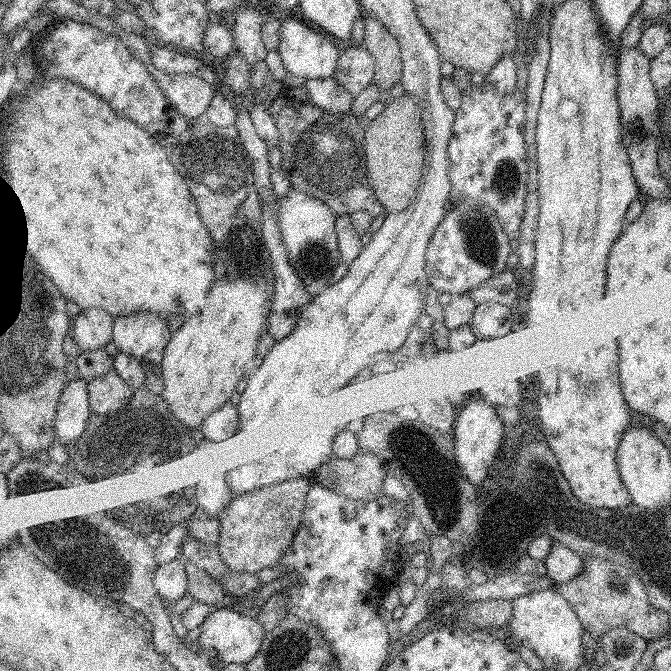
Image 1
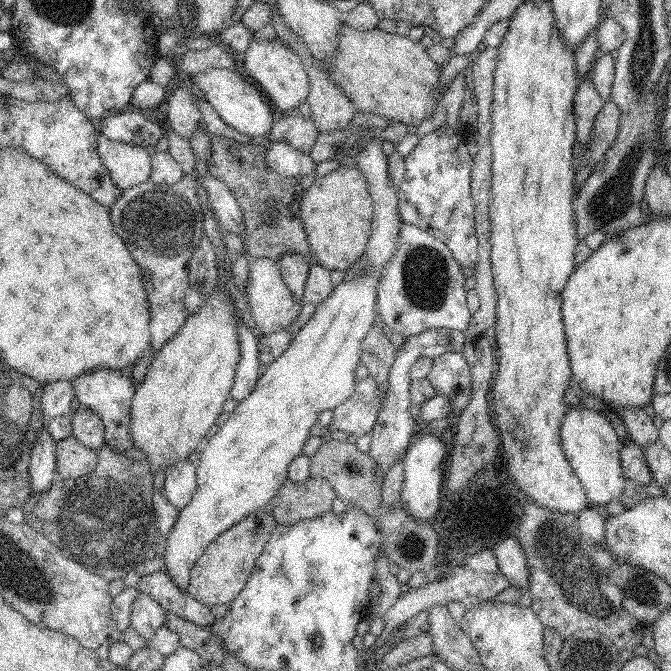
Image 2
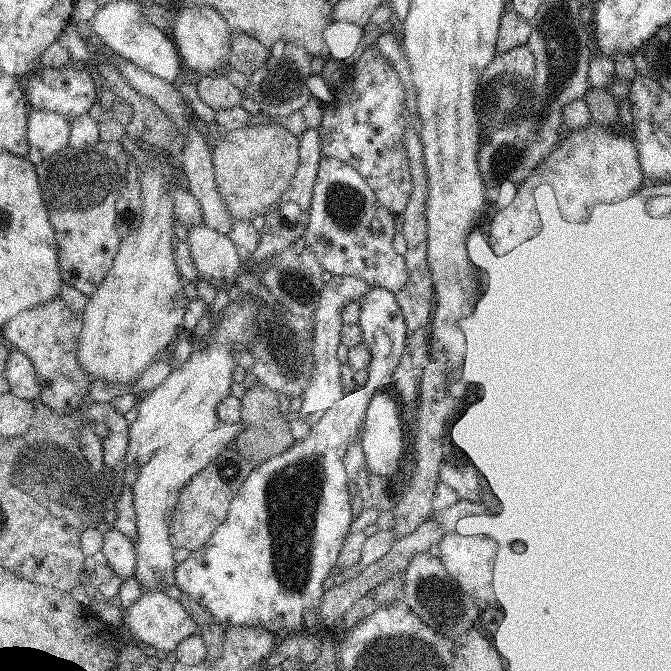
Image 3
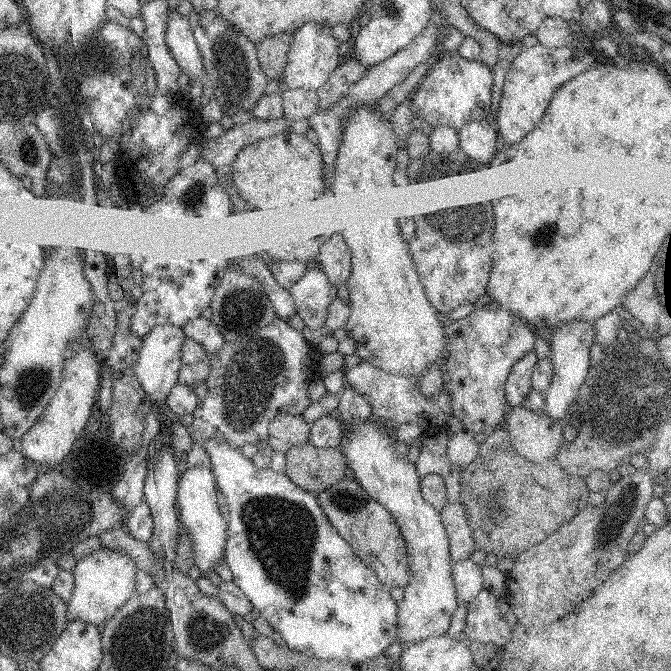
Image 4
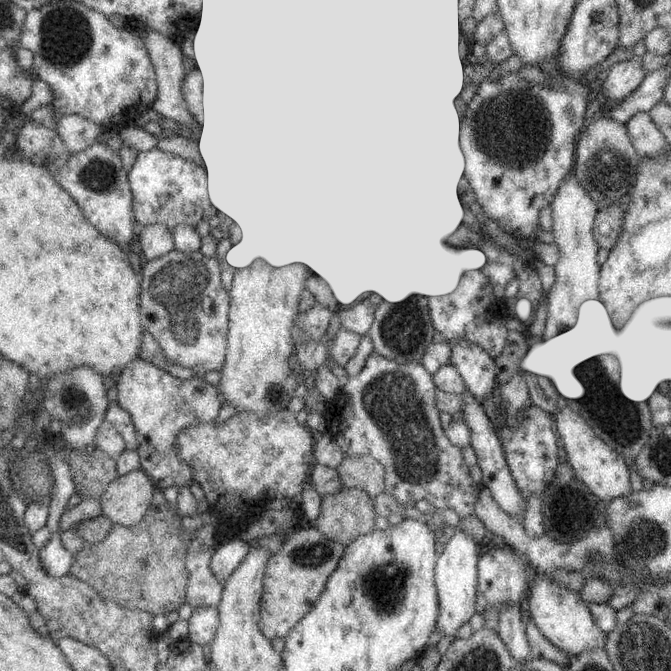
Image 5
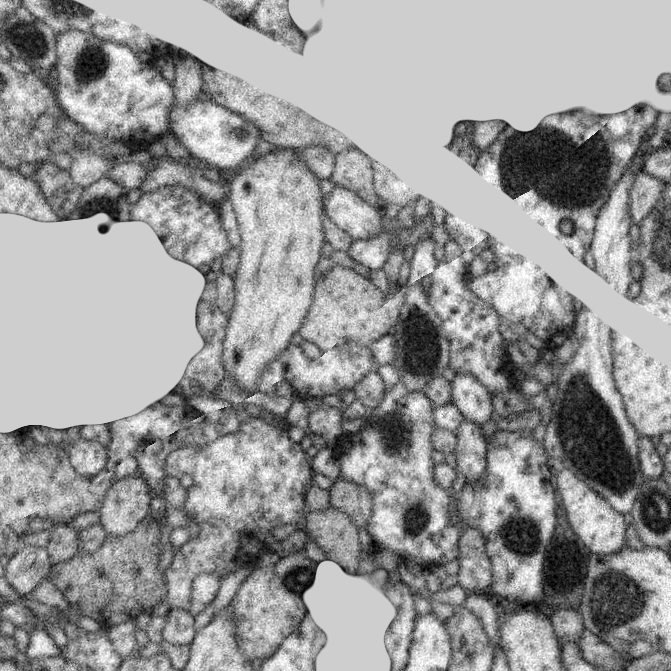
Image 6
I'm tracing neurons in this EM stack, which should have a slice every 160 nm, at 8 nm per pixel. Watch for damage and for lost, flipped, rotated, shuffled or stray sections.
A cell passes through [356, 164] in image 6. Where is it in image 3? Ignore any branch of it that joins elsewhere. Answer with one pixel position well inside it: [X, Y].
[247, 55]

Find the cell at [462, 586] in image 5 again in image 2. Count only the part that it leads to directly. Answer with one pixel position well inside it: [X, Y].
[421, 496]

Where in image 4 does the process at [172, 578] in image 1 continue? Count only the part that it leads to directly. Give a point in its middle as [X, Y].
[468, 578]

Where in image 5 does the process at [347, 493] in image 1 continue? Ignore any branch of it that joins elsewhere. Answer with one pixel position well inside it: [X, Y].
[343, 516]

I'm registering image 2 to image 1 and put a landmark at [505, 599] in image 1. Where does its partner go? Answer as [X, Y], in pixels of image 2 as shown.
[472, 618]

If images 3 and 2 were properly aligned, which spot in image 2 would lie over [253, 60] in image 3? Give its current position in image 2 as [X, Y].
[334, 113]

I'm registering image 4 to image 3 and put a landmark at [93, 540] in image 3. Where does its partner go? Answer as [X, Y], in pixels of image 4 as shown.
[490, 576]

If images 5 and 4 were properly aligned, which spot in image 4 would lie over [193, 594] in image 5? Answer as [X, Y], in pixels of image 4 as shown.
[471, 538]

